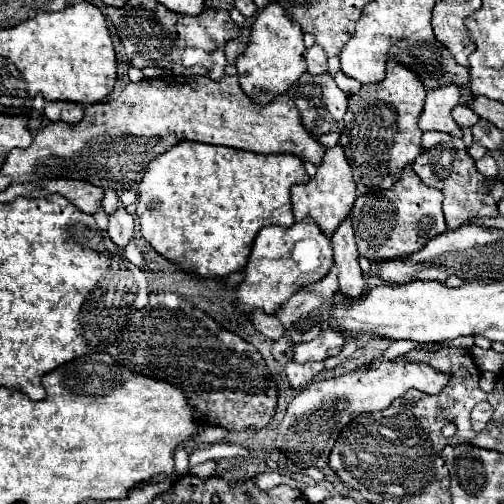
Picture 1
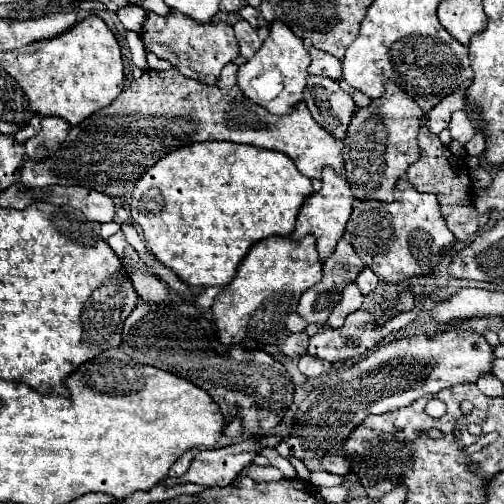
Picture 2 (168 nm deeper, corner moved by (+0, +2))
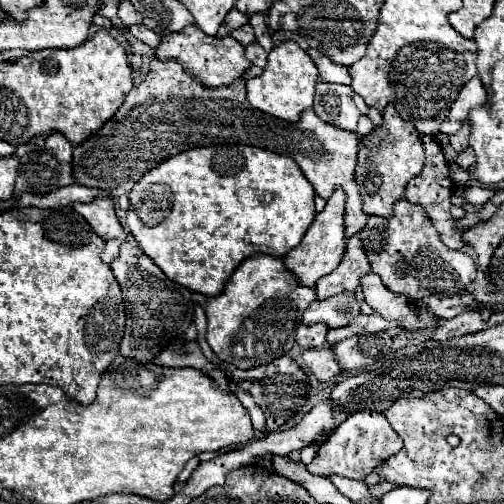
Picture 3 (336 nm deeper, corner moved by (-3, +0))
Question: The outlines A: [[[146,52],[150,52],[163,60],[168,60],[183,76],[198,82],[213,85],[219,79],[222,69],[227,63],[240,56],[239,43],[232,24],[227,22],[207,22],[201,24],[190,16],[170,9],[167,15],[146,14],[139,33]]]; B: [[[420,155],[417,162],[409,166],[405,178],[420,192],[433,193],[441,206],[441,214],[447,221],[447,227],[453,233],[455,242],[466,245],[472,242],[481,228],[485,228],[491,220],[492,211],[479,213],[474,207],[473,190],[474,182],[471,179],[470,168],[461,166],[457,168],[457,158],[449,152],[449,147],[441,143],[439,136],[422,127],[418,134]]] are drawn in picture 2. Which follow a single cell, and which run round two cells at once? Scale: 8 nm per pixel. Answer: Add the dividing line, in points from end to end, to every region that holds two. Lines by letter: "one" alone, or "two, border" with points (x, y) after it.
A: one
B: one

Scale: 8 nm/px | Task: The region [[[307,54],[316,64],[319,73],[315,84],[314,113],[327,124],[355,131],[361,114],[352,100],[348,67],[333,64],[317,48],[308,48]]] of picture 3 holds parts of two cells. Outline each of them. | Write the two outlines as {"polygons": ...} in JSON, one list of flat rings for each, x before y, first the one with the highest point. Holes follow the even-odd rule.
{"polygons":[[[308,48,307,54,312,58,318,68,317,82,350,85,351,78,348,67,333,64,328,57,324,56,317,48]],[[317,82,313,103,314,113,327,124,355,131,361,114,352,99,353,91,350,85]]]}

